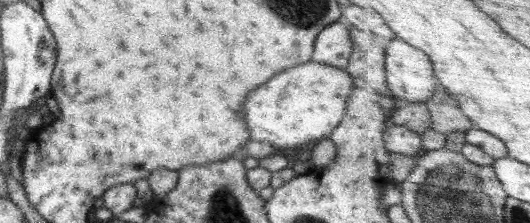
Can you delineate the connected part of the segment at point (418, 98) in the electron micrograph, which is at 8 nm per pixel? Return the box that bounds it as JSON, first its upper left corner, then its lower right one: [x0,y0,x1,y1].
[383,38,441,103]

